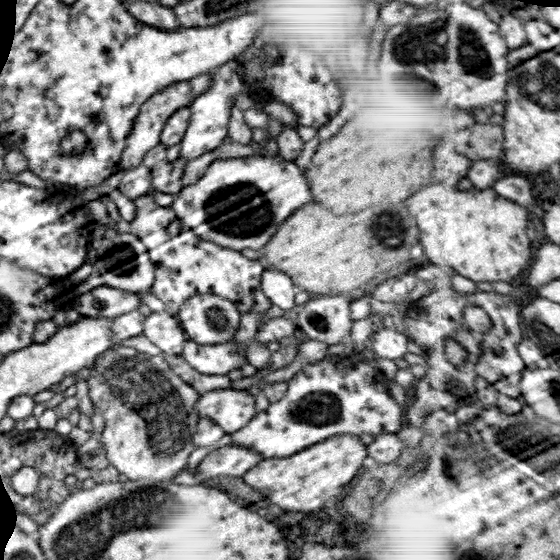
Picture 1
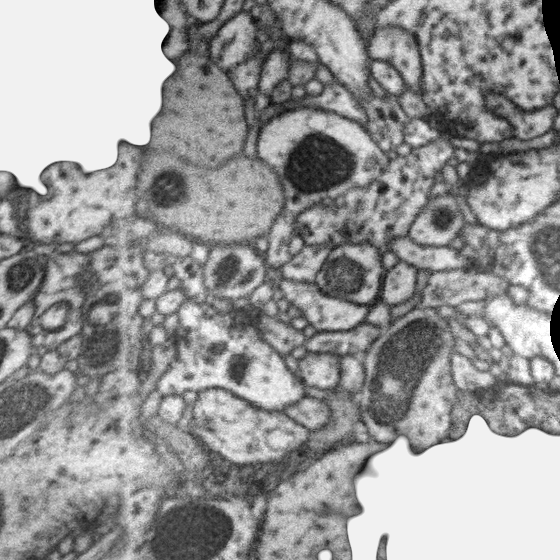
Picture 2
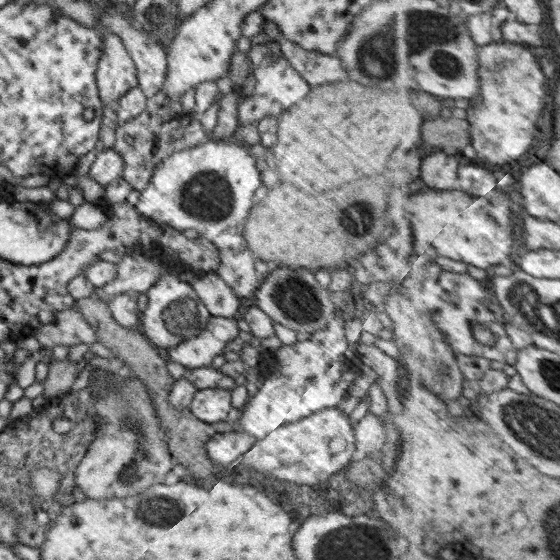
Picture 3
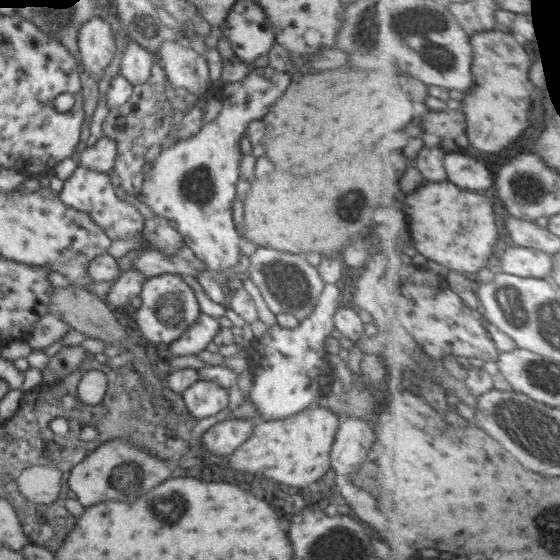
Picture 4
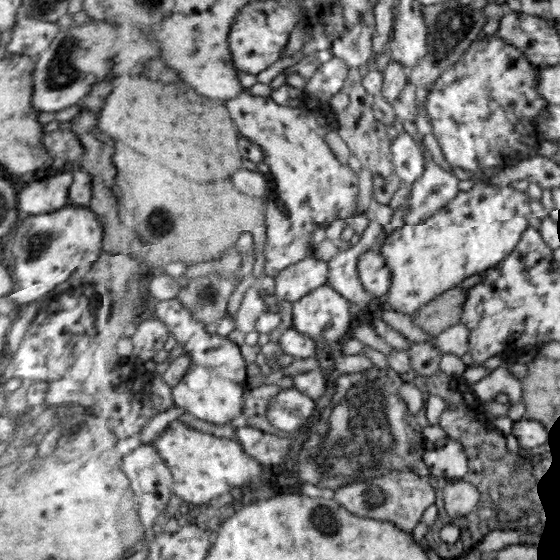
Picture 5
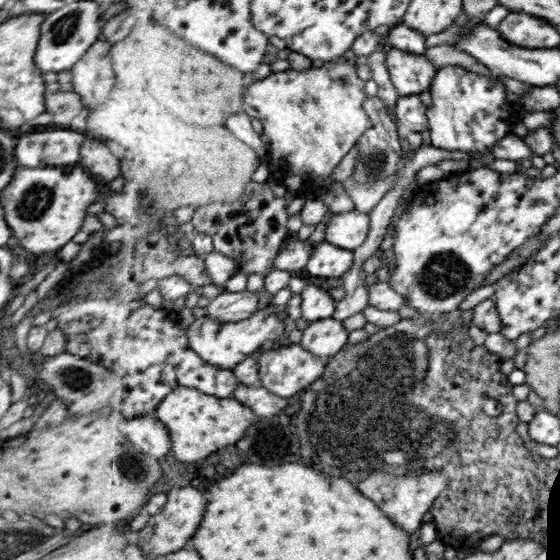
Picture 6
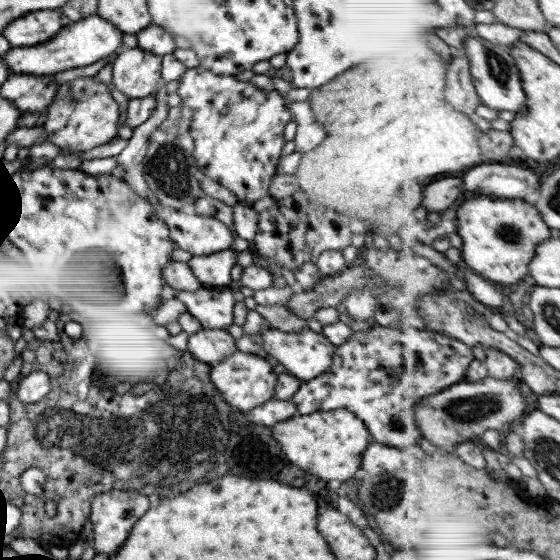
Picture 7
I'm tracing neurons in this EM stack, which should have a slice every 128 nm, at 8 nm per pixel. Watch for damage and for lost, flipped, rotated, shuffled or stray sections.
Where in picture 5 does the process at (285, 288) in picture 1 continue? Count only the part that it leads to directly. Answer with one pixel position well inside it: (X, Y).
(320, 194)

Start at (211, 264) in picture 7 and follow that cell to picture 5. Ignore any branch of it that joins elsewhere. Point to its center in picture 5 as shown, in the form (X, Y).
(324, 315)

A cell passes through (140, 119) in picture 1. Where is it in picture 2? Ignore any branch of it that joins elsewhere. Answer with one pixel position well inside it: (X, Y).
(394, 46)

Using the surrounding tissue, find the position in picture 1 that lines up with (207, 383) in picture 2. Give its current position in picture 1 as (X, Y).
(354, 425)

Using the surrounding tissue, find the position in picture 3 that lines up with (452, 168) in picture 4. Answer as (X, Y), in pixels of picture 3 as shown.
(465, 180)

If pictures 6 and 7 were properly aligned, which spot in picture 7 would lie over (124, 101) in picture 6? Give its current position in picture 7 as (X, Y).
(423, 128)

